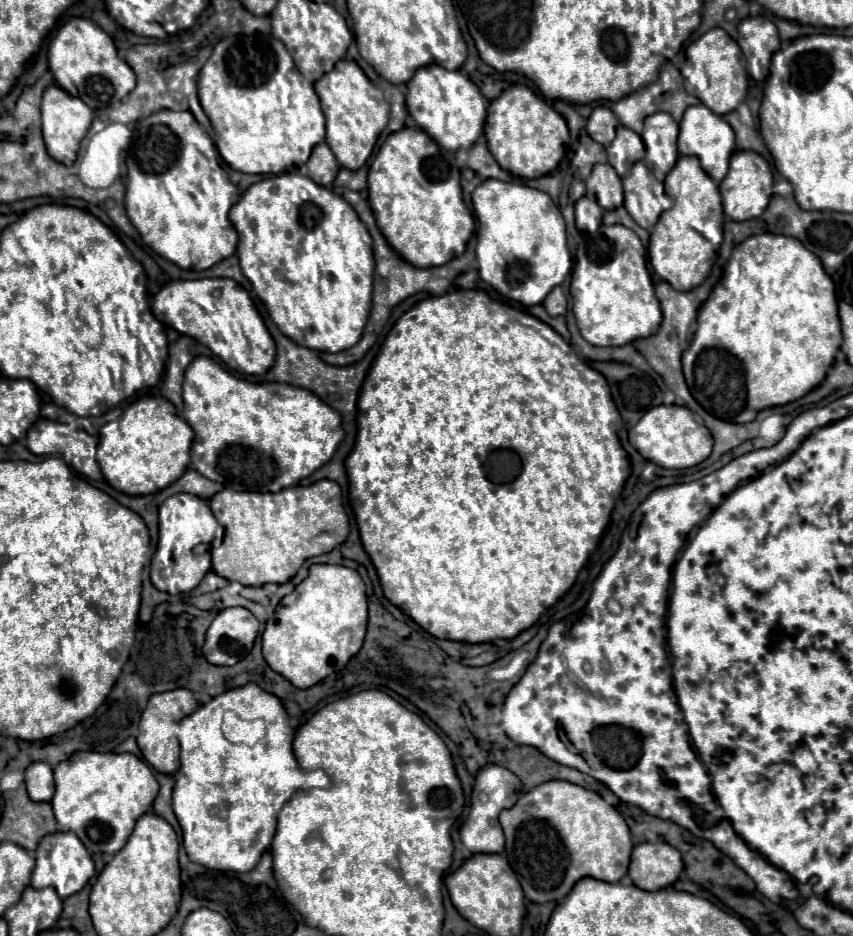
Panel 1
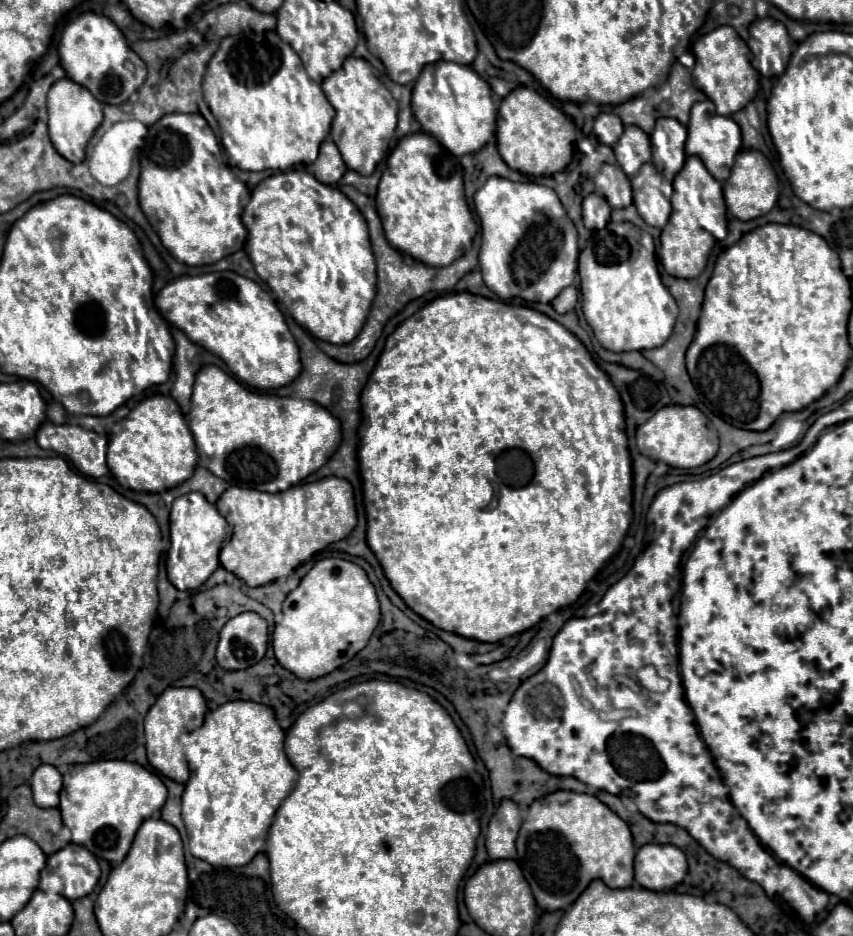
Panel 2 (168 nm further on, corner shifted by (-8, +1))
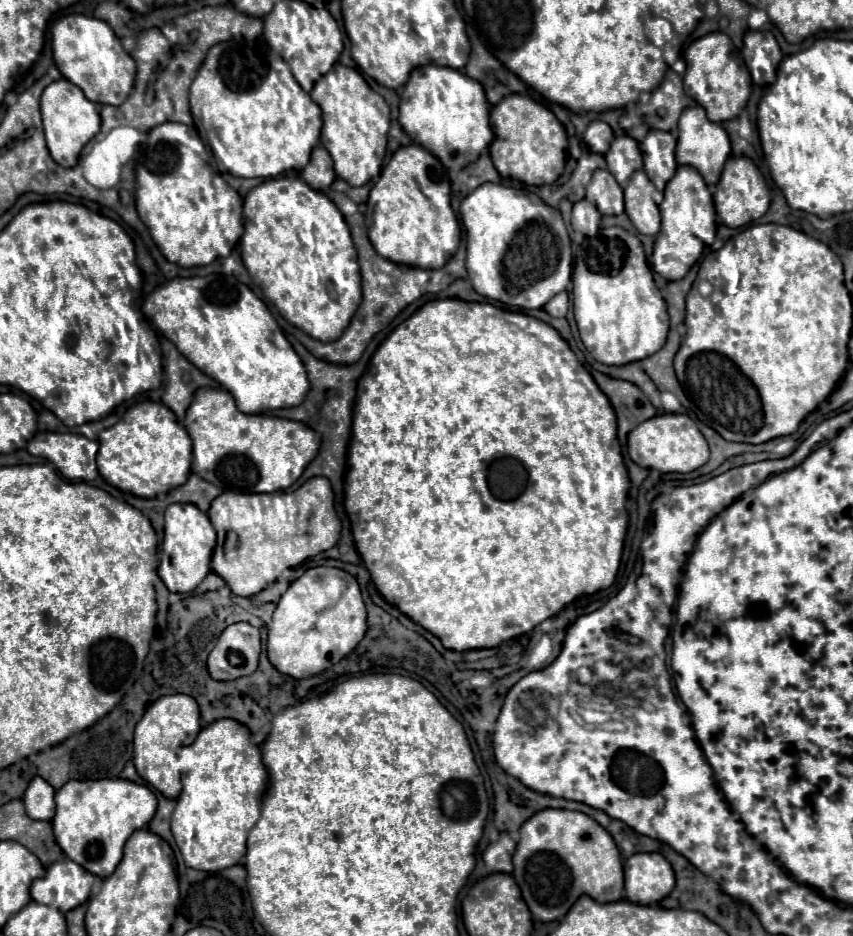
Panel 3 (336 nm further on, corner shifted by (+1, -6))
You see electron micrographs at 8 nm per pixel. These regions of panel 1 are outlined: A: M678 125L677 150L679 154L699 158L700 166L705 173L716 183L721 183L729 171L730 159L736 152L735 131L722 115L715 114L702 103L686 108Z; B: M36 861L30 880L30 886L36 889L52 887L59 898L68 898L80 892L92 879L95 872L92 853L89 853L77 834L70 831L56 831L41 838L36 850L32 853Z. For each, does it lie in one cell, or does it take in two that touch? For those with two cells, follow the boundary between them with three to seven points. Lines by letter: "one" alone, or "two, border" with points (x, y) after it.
A: one
B: one

